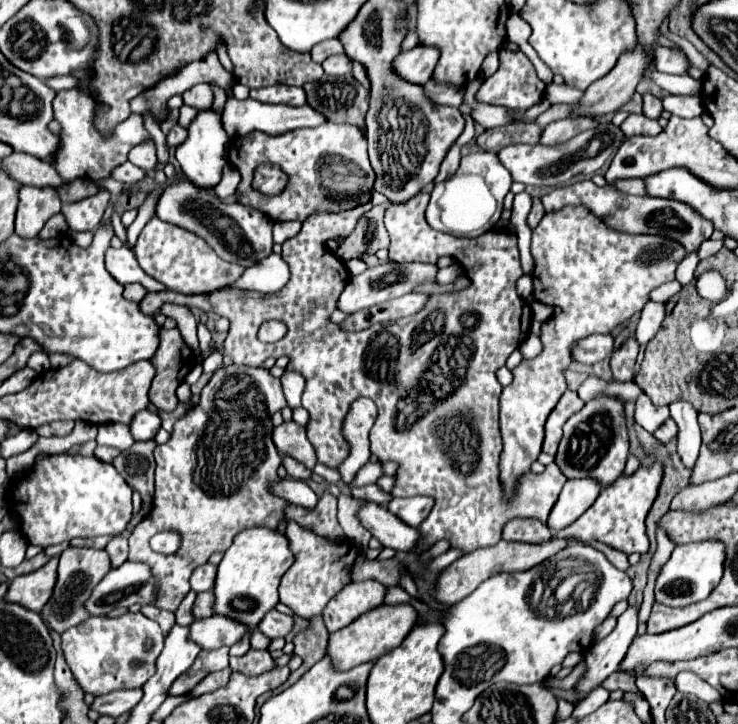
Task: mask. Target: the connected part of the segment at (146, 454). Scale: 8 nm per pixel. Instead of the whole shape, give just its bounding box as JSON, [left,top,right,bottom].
[112,440,156,504]

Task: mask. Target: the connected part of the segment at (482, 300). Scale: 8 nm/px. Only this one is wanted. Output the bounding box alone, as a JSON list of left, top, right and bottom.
[138,192,566,554]

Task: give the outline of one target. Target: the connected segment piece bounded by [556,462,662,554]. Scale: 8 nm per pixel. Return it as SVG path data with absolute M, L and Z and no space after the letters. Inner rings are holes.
M658 462L652 468L640 466L636 470L636 474L618 478L618 482L614 482L610 488L602 488L600 496L590 506L590 510L586 510L582 514L582 518L578 518L576 522L572 522L564 530L560 530L556 534L556 538L576 540L576 542L584 542L584 544L596 540L596 542L602 542L624 554L632 554L632 552L644 554L648 550L648 536L646 536L644 520L656 498L660 480L662 480L662 466Z

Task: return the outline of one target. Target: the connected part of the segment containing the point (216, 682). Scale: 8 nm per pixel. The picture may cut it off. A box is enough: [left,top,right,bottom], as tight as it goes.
[191,667,232,697]

